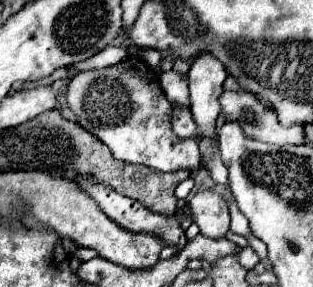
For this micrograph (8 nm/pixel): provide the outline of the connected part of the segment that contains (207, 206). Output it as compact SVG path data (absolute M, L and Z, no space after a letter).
M201 190L193 194L187 202L193 222L199 226L203 236L209 238L223 238L229 230L229 208L227 202L211 192L211 190Z

